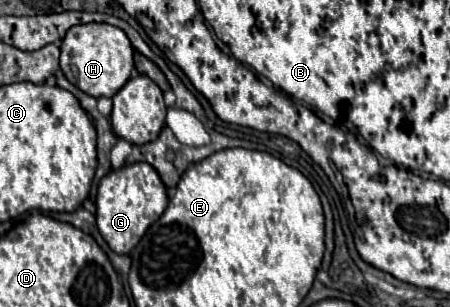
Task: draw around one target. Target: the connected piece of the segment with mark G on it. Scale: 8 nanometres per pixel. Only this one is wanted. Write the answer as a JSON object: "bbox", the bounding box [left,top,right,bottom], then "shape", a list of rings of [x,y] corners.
{"bbox":[95,163,169,255],"shape":[[[133,163],[133,165],[123,165],[121,169],[113,169],[101,179],[97,191],[95,205],[97,205],[99,233],[115,253],[127,255],[145,235],[149,225],[163,215],[167,203],[169,197],[165,185],[159,179],[155,167],[151,167],[149,163]]]}

